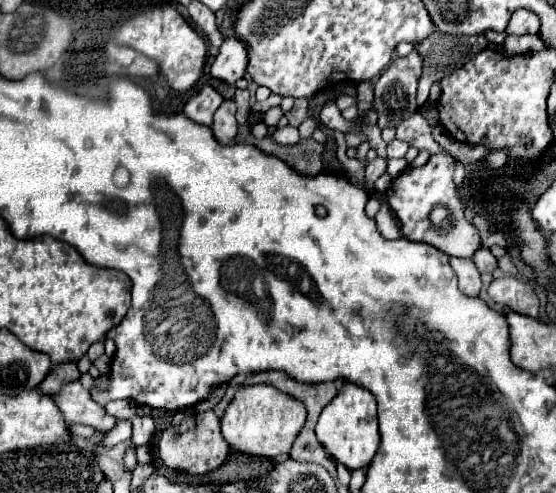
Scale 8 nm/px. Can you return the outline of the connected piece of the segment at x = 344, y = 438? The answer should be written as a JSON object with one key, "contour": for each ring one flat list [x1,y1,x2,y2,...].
{"contour":[[346,382,336,394,334,402,328,404,320,420,316,424,316,438,326,448,326,452,340,464,344,464,348,470,368,468,372,462,378,446,380,446,380,434,378,434,378,416,376,416,376,400,374,396,364,390,362,386]]}

